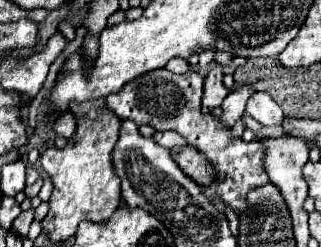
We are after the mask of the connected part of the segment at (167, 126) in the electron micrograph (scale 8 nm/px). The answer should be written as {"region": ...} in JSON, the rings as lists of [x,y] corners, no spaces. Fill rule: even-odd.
{"region":[[[168,69],[150,71],[134,81],[126,83],[122,91],[106,97],[106,107],[110,107],[120,119],[132,119],[136,125],[152,125],[156,131],[176,131],[190,145],[194,145],[202,155],[206,155],[216,167],[216,181],[210,187],[204,187],[204,193],[210,199],[222,197],[224,205],[234,211],[246,209],[246,193],[250,189],[262,187],[268,183],[268,175],[262,167],[262,143],[230,139],[230,129],[220,127],[214,115],[204,115],[200,111],[204,77],[196,71],[188,71],[184,75],[176,75]]]}

